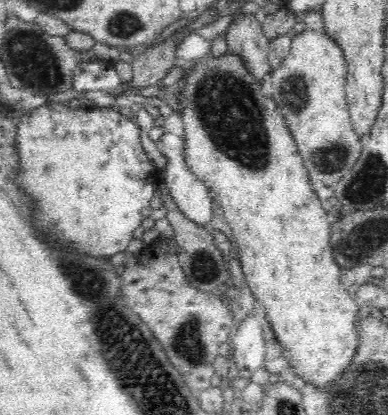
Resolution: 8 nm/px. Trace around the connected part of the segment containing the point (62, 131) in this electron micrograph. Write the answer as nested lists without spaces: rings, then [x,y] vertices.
[[[48,102],[28,114],[22,116],[20,126],[18,126],[18,136],[16,136],[16,148],[18,148],[18,158],[20,158],[20,176],[18,176],[18,186],[22,190],[22,194],[28,194],[28,198],[34,202],[34,226],[38,228],[38,232],[48,234],[48,238],[52,242],[60,242],[70,246],[76,252],[94,256],[94,258],[112,258],[114,254],[126,252],[128,244],[134,238],[134,230],[138,228],[142,222],[142,218],[150,216],[151,206],[150,200],[158,193],[158,185],[160,184],[160,174],[158,169],[154,167],[153,160],[150,155],[144,151],[140,142],[140,128],[135,119],[124,117],[120,112],[113,108],[112,110],[102,109],[99,107],[69,108],[64,103]]]

